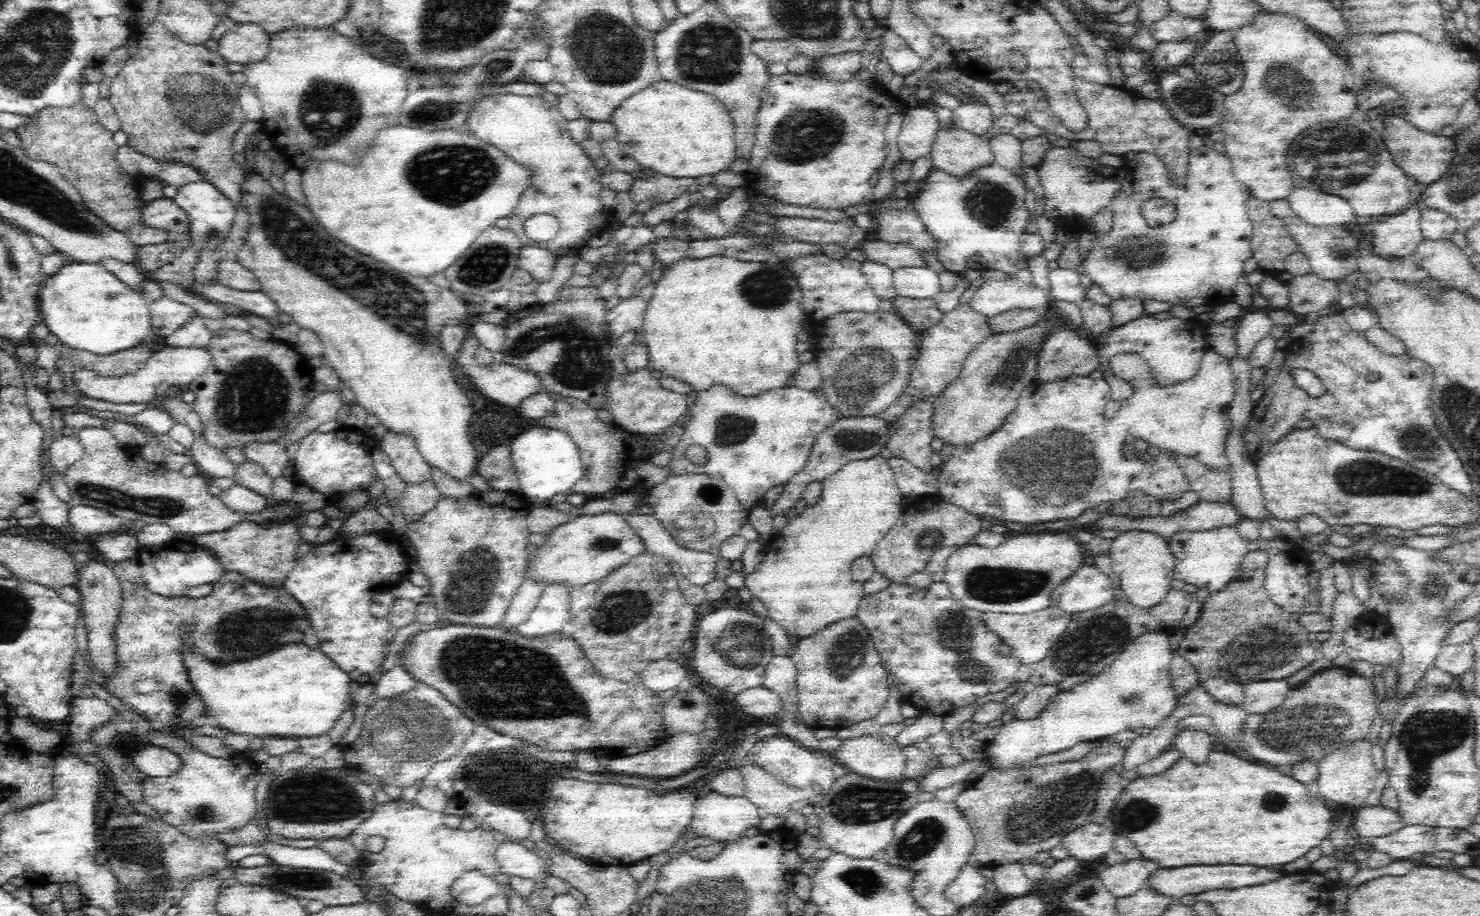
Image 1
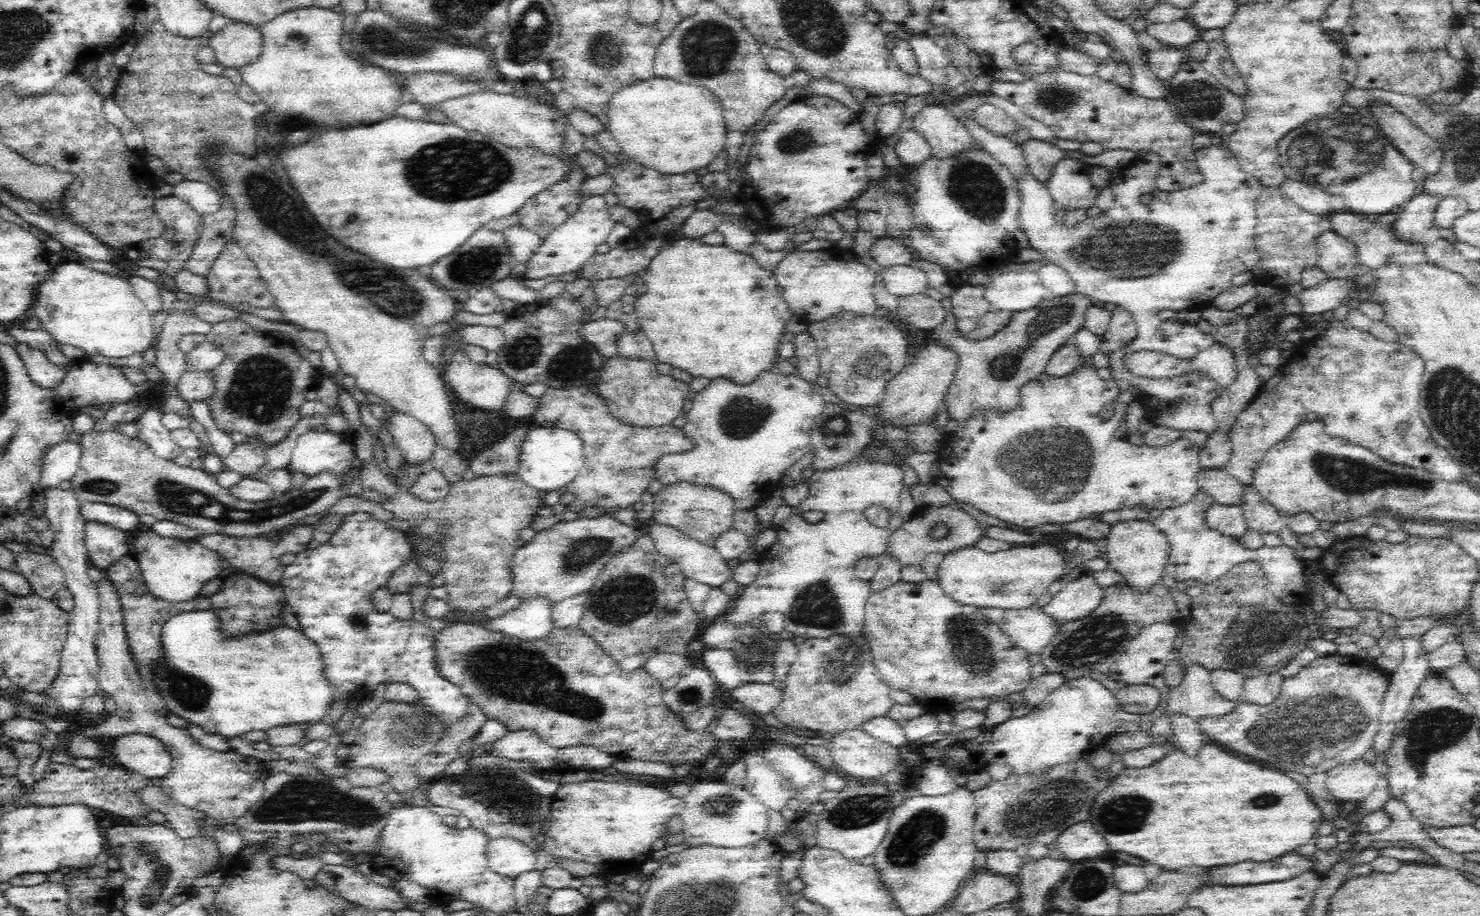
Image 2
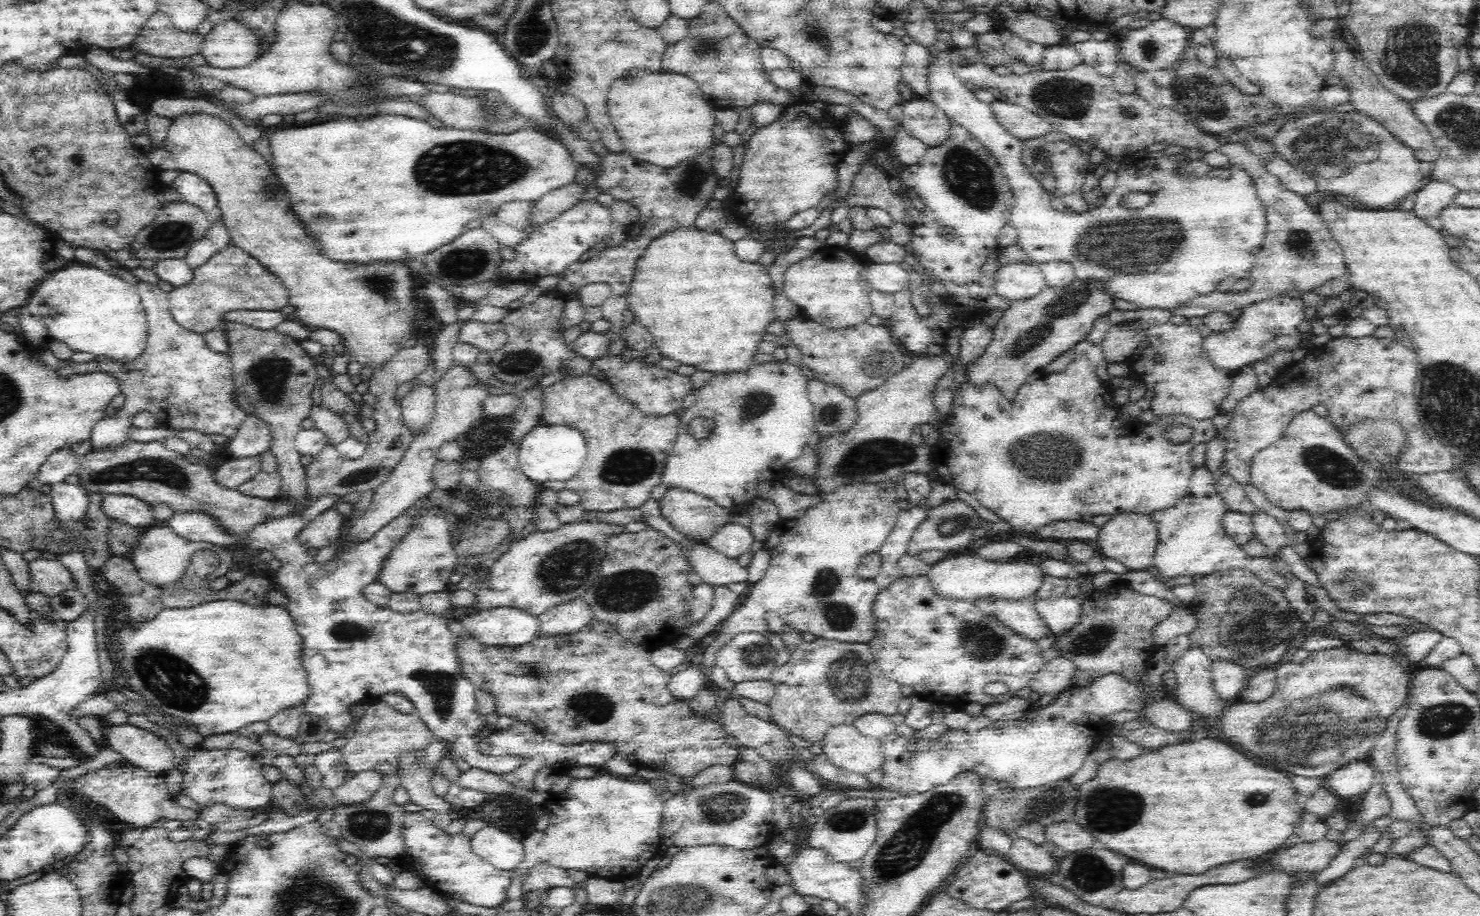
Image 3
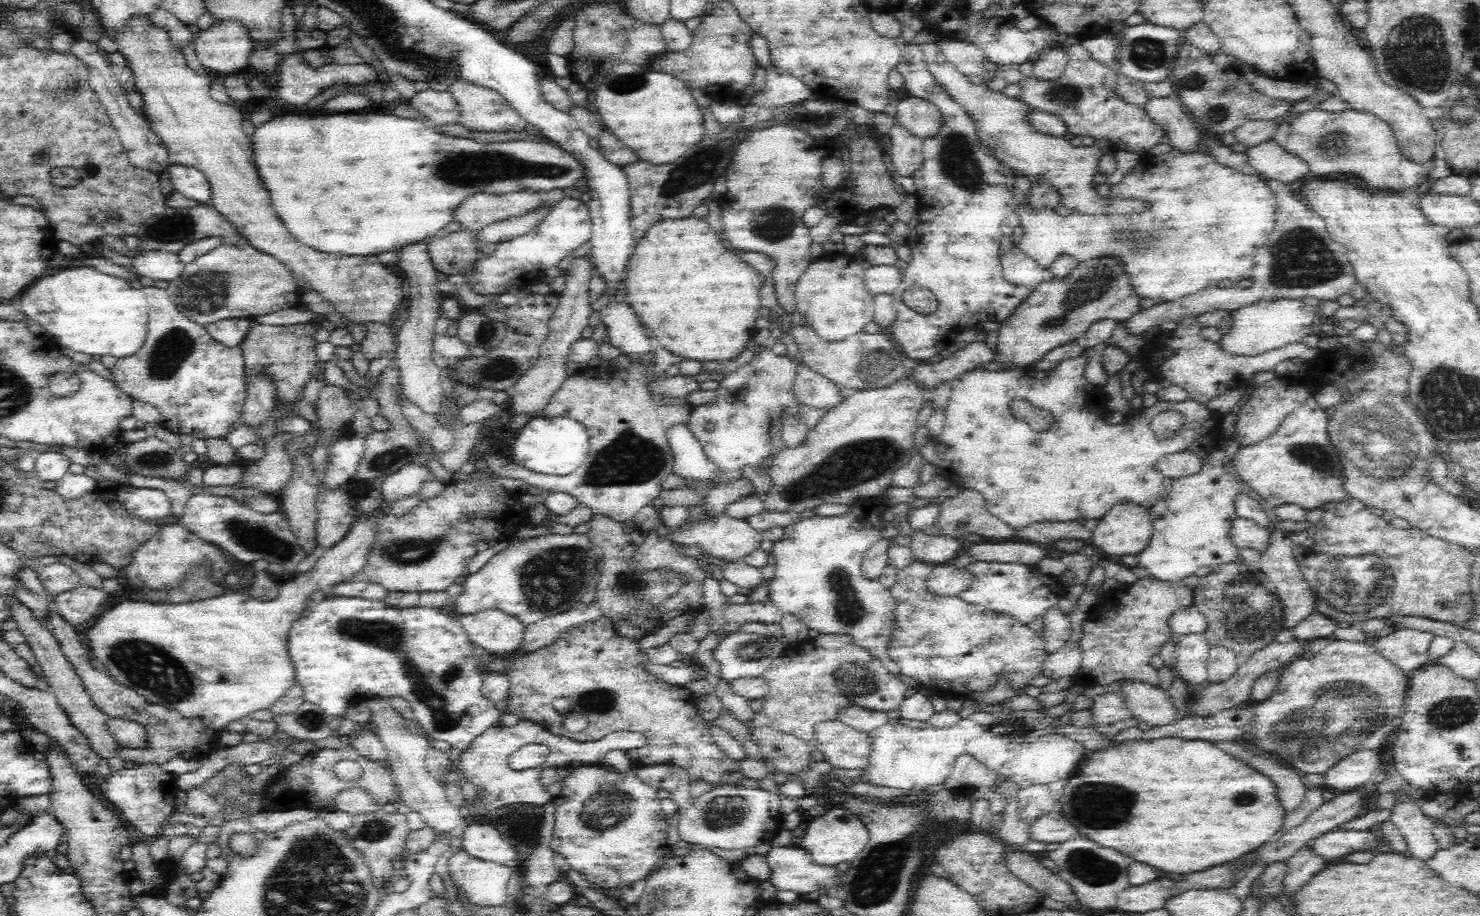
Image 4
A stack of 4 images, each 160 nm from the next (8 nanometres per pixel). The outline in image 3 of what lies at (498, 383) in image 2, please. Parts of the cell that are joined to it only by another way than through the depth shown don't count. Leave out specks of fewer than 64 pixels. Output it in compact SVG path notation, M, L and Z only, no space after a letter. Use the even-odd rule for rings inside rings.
M458 362L452 363L444 375L435 381L435 415L421 435L416 435L406 448L398 466L392 470L386 482L373 490L373 499L364 514L353 520L347 540L366 540L376 530L386 526L393 518L412 507L422 496L432 492L432 470L437 452L445 442L462 436L483 416L483 404L494 396L491 386L487 386L475 374Z

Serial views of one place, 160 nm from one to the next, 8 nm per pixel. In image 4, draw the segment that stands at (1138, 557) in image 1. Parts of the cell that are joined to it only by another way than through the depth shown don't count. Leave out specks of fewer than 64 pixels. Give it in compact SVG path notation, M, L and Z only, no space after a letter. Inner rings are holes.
M1130 502L1116 503L1099 518L1089 544L1103 556L1138 556L1150 544L1152 535L1149 509Z

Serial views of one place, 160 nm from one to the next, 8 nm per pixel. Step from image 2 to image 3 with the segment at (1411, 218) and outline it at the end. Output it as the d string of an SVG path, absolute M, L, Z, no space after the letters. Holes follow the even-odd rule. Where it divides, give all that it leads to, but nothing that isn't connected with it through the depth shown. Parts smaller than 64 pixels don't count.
M1429 180L1425 186L1413 196L1414 207L1412 212L1416 217L1422 219L1426 225L1430 225L1438 231L1443 224L1438 222L1440 213L1451 204L1452 199L1459 191L1442 182Z

